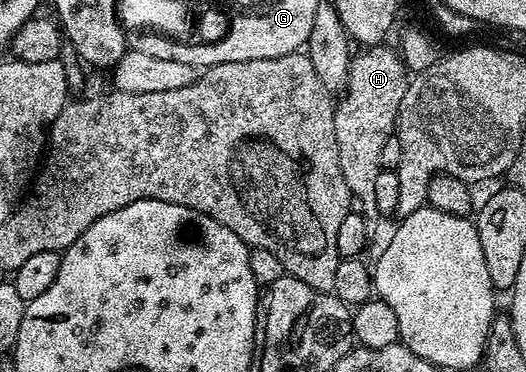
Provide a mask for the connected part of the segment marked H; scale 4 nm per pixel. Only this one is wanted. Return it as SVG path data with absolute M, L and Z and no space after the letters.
M387 45L367 47L351 59L348 80L341 98L335 105L335 139L347 190L363 202L359 213L366 227L365 257L372 262L380 259L390 248L397 225L389 222L375 203L375 182L382 172L381 154L386 140L395 133L397 112L408 85L408 72L401 55Z

